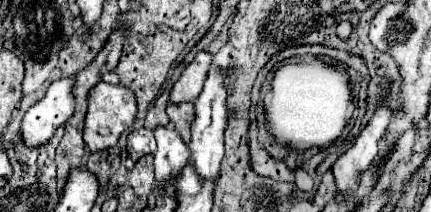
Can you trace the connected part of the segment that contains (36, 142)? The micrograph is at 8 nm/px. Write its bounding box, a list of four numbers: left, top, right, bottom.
[19,77,75,149]

